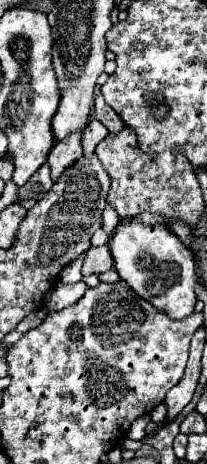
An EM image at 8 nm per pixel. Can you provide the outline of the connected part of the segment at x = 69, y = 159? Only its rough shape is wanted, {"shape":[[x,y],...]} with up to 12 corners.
{"shape":[[81,135],[57,143],[49,153],[51,181],[81,157]]}

